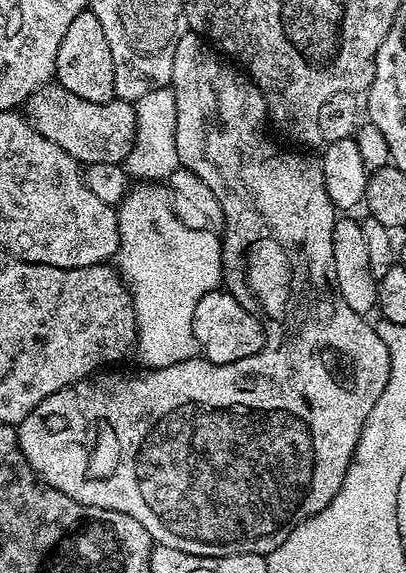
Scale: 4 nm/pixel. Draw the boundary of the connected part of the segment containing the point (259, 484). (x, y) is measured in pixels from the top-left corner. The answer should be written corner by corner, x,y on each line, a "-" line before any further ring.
189,30
183,31
182,37
176,42
176,54
172,62
172,78
170,84
174,89
176,100
176,126
175,126
175,142
176,154
178,155
178,163
183,169
190,171
212,190
215,195
216,202
220,202
220,208
223,211
223,225
224,235
221,237
222,241
222,284
225,291
232,294
232,298
236,298
236,302
240,302
240,306
244,306
244,310
248,310
253,316
264,318
264,327
266,330
266,341
264,346
256,354
252,354
252,358
240,358
240,362
228,362
227,364
214,364
211,360
205,358
195,358
192,360
185,360
184,362
176,362
176,366
164,366
163,368
146,368
142,372
114,372
118,370
102,370
97,374
88,376
86,379
70,385
64,390
56,390
56,394
48,394
48,398
44,398
44,402
40,402
40,406
36,406
36,410
32,410
28,414
28,418
24,418
21,424
17,425
18,429
18,445
24,454
24,458
32,466
32,470
43,480
48,486
52,486
56,490
60,490
60,494
68,494
68,498
76,498
76,502
80,502
84,506
96,506
104,510
116,510
120,514
128,514
128,518
136,518
136,522
140,522
140,526
144,526
144,530
148,530
151,541
154,544
163,544
164,546
172,546
172,550
184,550
184,554
196,554
197,556
231,556
232,554
267,554
280,546
288,534
298,523
309,516
322,512
332,502
332,498
336,498
336,494
340,490
340,486
346,477
346,471
350,465
350,461
354,459
354,451
358,445
358,439
362,433
364,422
368,418
368,414
372,412
372,406
376,406
376,398
380,398
380,394
384,392
384,386
387,385
388,374
390,373
390,355
388,348
384,346
384,342
378,337
377,327
373,323
369,324
367,317
361,312
352,310
352,306
348,306
348,302
344,302
344,298
338,293
338,283
336,282
336,258
332,258
332,230
334,229
334,222
336,219
336,209
332,198
328,198
328,190
324,186
324,174
322,173
322,165
317,159
309,160
306,156
301,156
298,152
285,152
282,148
277,148
276,145
270,141
270,136
266,133
266,124
268,128
268,113
266,111
266,99
262,91
258,89
258,85
250,79
245,71
239,70
233,63
227,62
203,37
199,36
197,32

